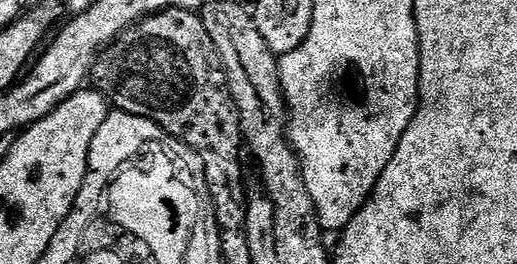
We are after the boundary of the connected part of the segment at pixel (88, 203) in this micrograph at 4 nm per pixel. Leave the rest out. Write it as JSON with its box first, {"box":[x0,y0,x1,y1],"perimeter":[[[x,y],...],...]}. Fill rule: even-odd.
{"box":[75,110,164,217],"perimeter":[[[112,110],[108,114],[105,125],[97,129],[97,137],[93,137],[93,145],[89,149],[87,158],[87,176],[81,185],[81,193],[75,202],[75,211],[83,217],[90,217],[100,210],[105,194],[114,176],[130,164],[139,151],[139,143],[155,143],[164,138],[163,131],[153,121],[145,117],[130,115],[127,111]]]}

